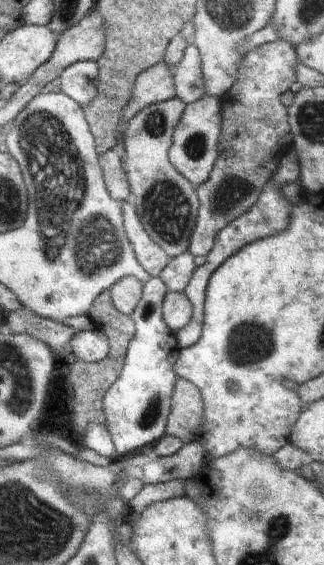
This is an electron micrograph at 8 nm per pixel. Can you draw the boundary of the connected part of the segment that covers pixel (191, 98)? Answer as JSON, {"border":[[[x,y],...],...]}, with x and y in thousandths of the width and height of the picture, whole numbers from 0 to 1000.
{"border":[[[586,76],[571,87],[562,108],[537,119],[540,172],[571,184],[611,179],[630,170],[630,143],[623,143],[620,97],[614,87]]]}

